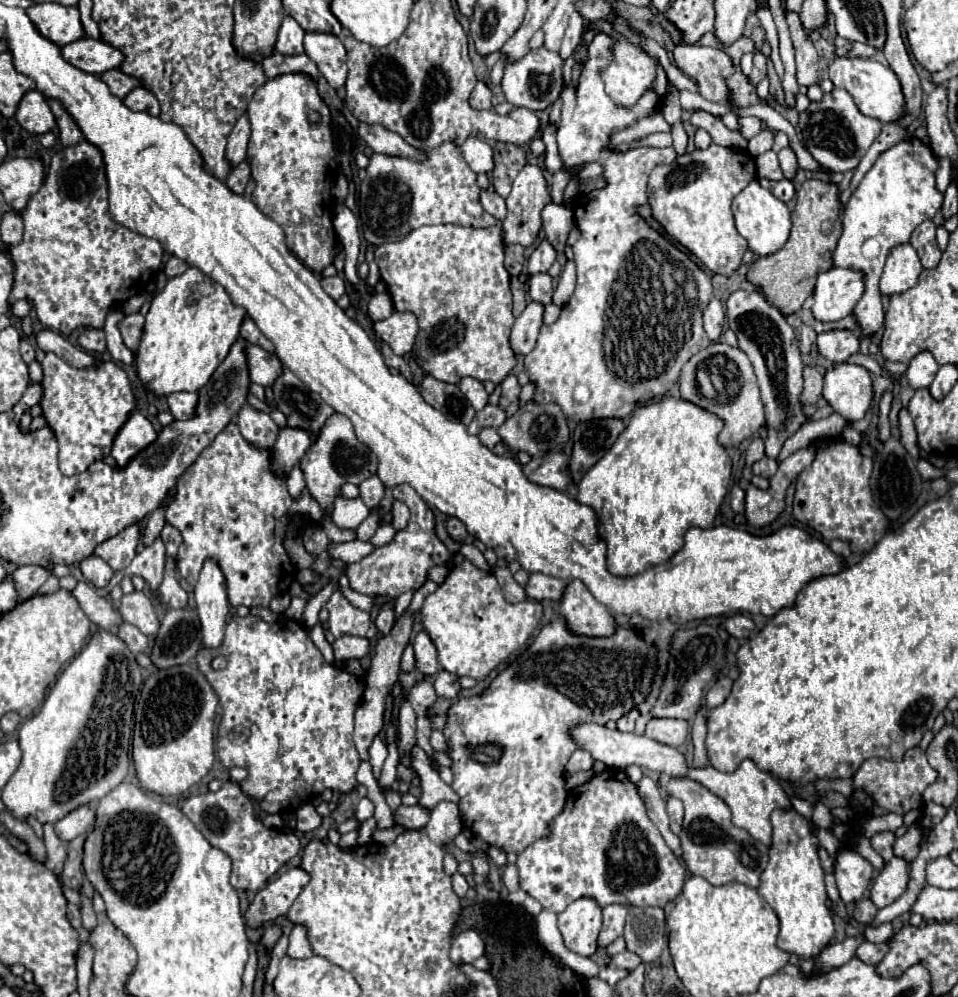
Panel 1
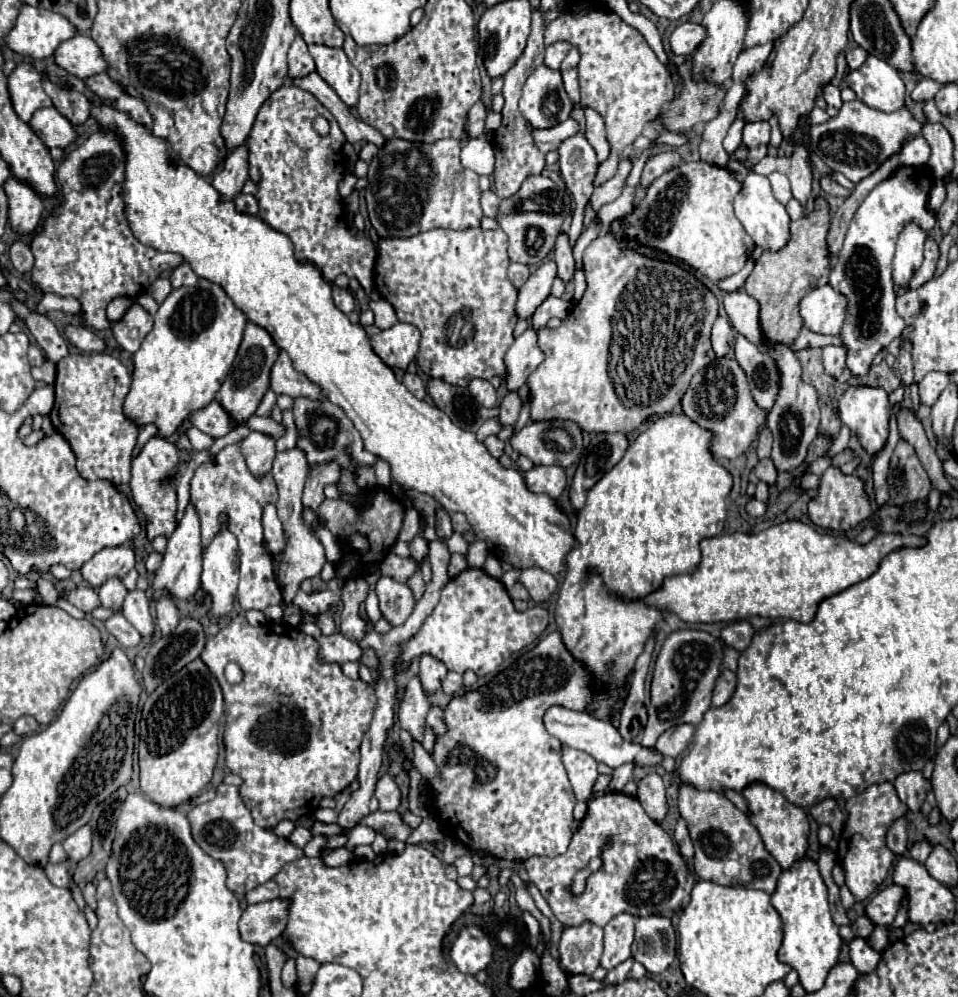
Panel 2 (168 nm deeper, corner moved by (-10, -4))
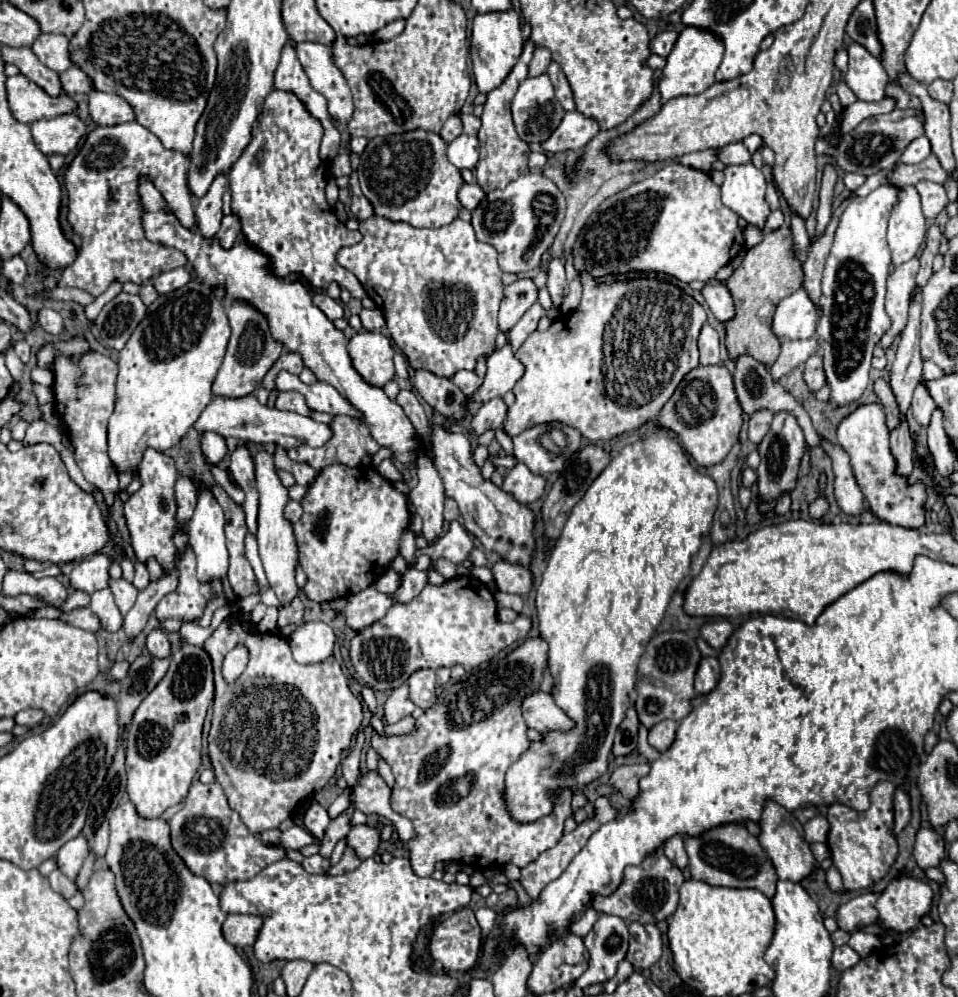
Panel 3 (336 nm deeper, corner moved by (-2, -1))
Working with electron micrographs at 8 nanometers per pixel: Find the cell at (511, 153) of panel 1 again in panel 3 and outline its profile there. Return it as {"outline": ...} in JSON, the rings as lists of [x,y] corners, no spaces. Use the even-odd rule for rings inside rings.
{"outline":[[[527,40],[523,44],[523,54],[519,56],[517,64],[513,66],[513,70],[509,72],[509,76],[503,80],[501,86],[497,86],[495,90],[491,90],[487,94],[487,102],[485,102],[485,110],[483,110],[483,116],[481,116],[481,130],[479,130],[479,152],[481,152],[481,158],[475,166],[475,178],[479,182],[479,186],[485,190],[485,192],[491,192],[491,190],[497,190],[497,188],[505,188],[509,182],[513,182],[519,174],[527,174],[529,172],[529,144],[527,142],[521,142],[515,126],[513,126],[513,118],[511,118],[511,100],[513,100],[513,94],[517,92],[517,86],[523,78],[527,78],[527,72],[529,72],[529,62],[533,58],[533,50],[535,50],[535,44],[531,40]]]}

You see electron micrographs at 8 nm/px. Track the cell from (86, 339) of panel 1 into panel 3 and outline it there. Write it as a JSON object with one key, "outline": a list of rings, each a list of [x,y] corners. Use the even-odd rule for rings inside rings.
{"outline":[[[47,308],[39,310],[39,326],[41,326],[45,332],[55,334],[55,336],[59,336],[59,334],[65,332],[65,324],[63,324],[61,314],[55,312],[55,310],[47,310]]]}

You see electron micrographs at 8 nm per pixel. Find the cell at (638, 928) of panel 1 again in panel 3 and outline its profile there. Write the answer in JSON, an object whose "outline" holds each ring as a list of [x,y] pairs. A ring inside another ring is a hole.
{"outline":[[[629,924],[629,952],[627,960],[633,964],[635,970],[651,968],[663,954],[663,940],[661,930],[655,924]]]}

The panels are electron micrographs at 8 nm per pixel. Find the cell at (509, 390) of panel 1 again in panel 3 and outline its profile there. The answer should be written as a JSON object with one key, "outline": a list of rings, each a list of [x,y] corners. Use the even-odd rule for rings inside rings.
{"outline":[[[493,398],[481,406],[481,410],[473,416],[473,432],[483,434],[485,430],[497,430],[503,426],[507,418],[507,406],[503,398]]]}

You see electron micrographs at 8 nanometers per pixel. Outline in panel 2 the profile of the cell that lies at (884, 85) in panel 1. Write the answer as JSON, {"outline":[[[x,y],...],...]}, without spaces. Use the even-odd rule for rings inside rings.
{"outline":[[[869,55],[865,63],[847,75],[847,85],[865,105],[893,113],[905,105],[905,85],[889,63]]]}

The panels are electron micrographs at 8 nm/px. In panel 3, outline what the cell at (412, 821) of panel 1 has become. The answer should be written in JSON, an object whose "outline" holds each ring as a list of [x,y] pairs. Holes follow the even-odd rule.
{"outline":[[[357,824],[347,834],[347,840],[349,840],[349,846],[355,848],[355,852],[361,860],[369,858],[381,846],[381,828],[375,828],[369,824]]]}

